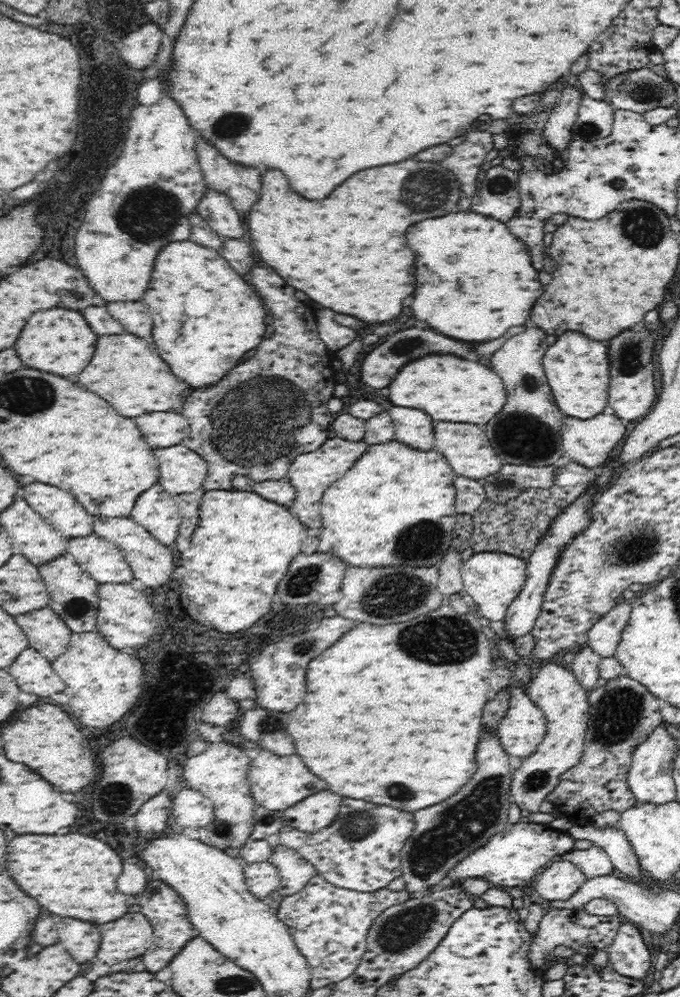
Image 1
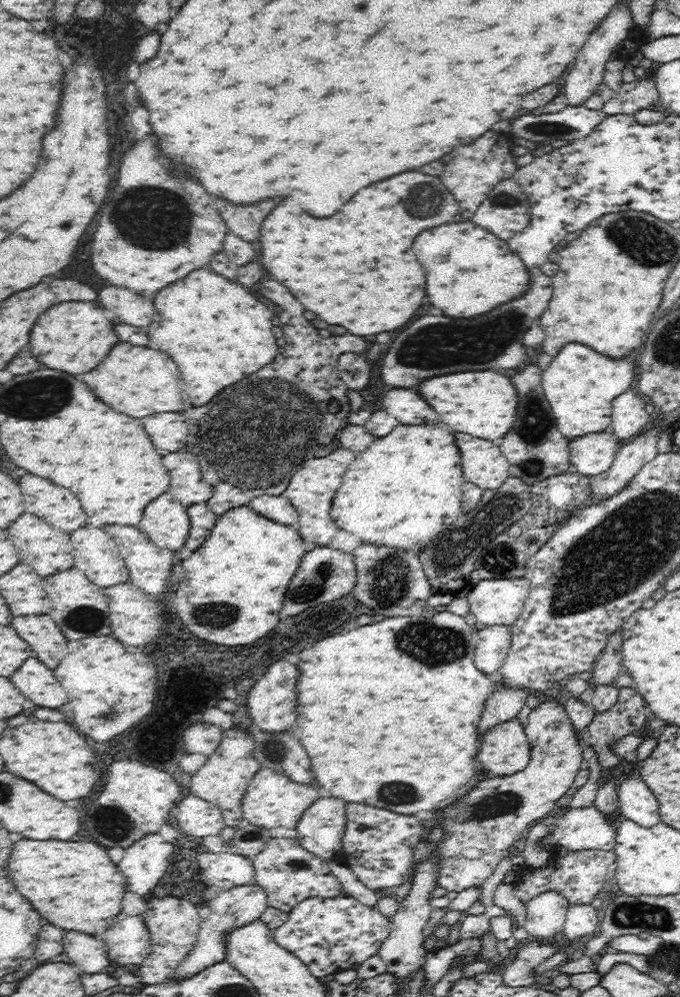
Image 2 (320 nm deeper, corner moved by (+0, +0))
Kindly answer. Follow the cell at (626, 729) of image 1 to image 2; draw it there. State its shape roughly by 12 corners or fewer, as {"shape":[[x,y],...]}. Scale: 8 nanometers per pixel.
{"shape":[[622,687],[609,711],[595,713],[580,736],[601,770],[622,762],[610,744],[640,730],[646,703]]}

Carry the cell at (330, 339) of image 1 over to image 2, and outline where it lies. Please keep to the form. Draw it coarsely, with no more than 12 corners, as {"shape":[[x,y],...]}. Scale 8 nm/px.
{"shape":[[364,356],[338,357],[339,378],[348,389],[361,391],[370,382]]}

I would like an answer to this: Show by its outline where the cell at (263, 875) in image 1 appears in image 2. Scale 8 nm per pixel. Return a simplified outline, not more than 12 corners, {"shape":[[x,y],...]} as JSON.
{"shape":[[256,884],[215,892],[196,943],[170,980],[226,962],[225,938],[259,921],[267,897]]}

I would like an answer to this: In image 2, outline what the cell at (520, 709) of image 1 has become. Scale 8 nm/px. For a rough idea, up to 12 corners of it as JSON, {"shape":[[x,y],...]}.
{"shape":[[513,718],[480,738],[476,760],[488,778],[528,766],[530,743]]}

